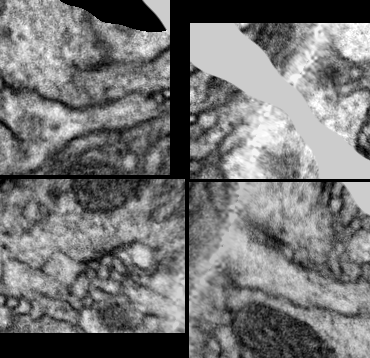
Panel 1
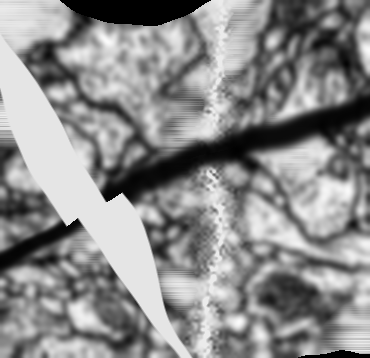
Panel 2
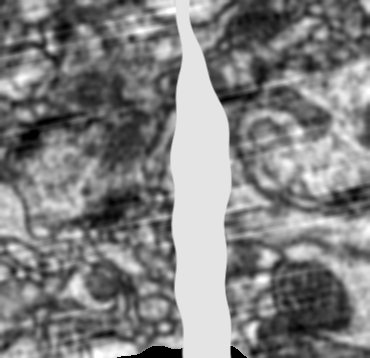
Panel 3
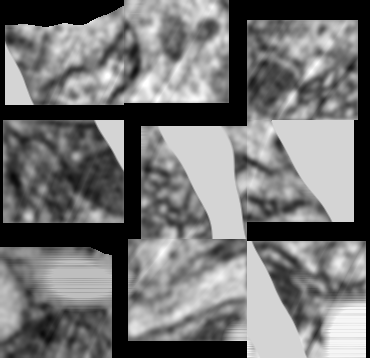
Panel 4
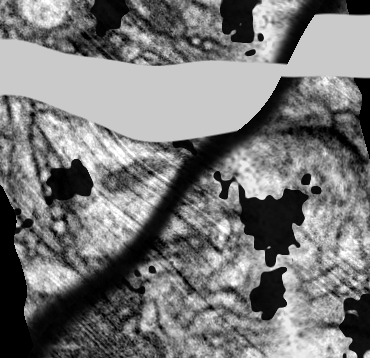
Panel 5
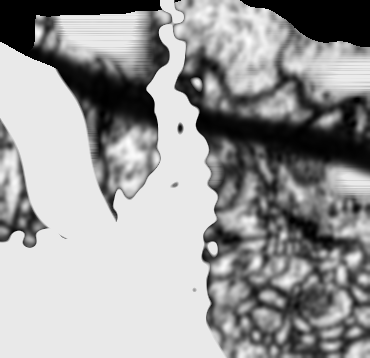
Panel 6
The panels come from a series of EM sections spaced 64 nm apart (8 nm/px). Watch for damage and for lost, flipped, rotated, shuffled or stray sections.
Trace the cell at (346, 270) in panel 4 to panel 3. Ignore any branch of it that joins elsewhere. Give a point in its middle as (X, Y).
(16, 72)

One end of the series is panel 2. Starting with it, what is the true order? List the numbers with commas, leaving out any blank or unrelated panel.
2, 4, 1, 5, 6, 3

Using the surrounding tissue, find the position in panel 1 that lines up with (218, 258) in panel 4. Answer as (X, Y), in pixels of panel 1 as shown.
(274, 248)

